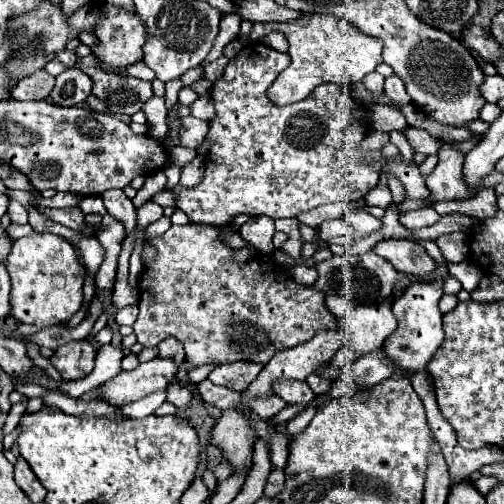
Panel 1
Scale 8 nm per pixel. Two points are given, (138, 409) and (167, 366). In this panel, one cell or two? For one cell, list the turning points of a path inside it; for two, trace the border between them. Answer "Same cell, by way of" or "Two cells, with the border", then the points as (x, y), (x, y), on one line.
Two cells, with the border (120, 409), (124, 404), (127, 404), (128, 402), (140, 400), (140, 398), (152, 395), (154, 392), (166, 390)

